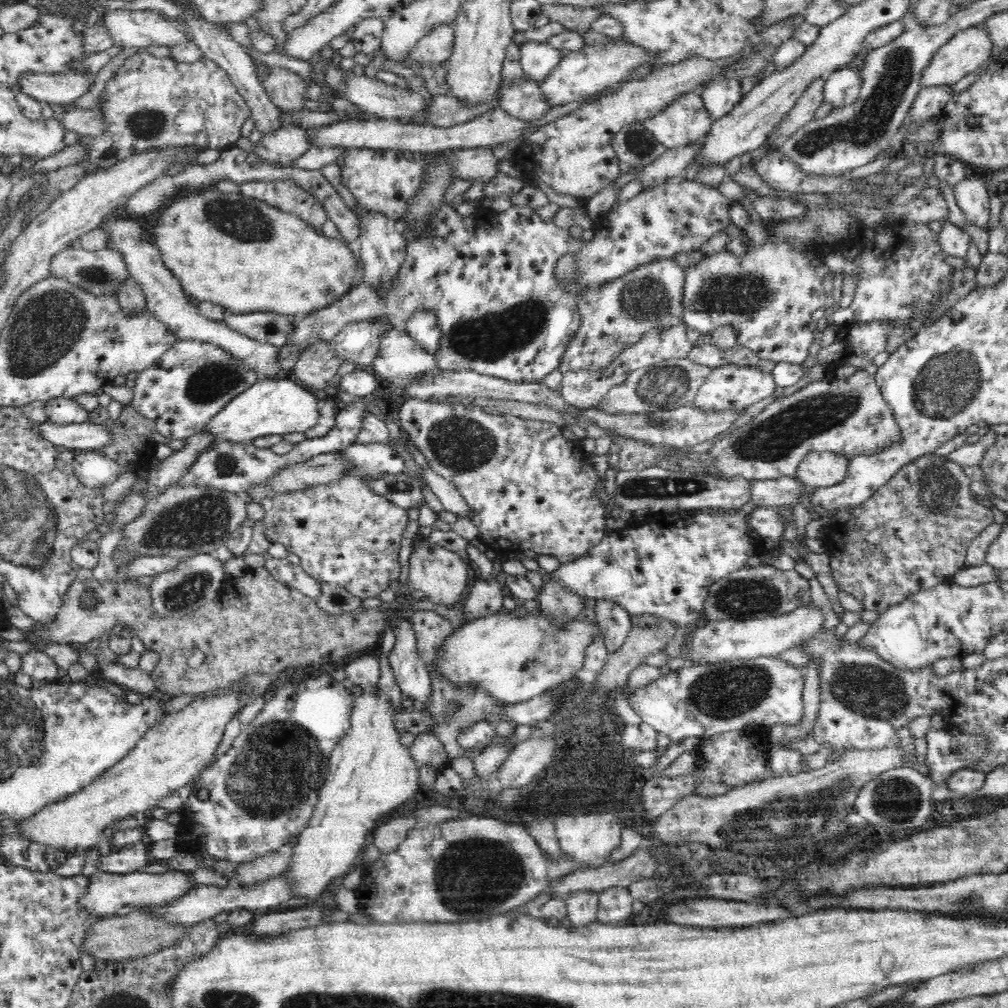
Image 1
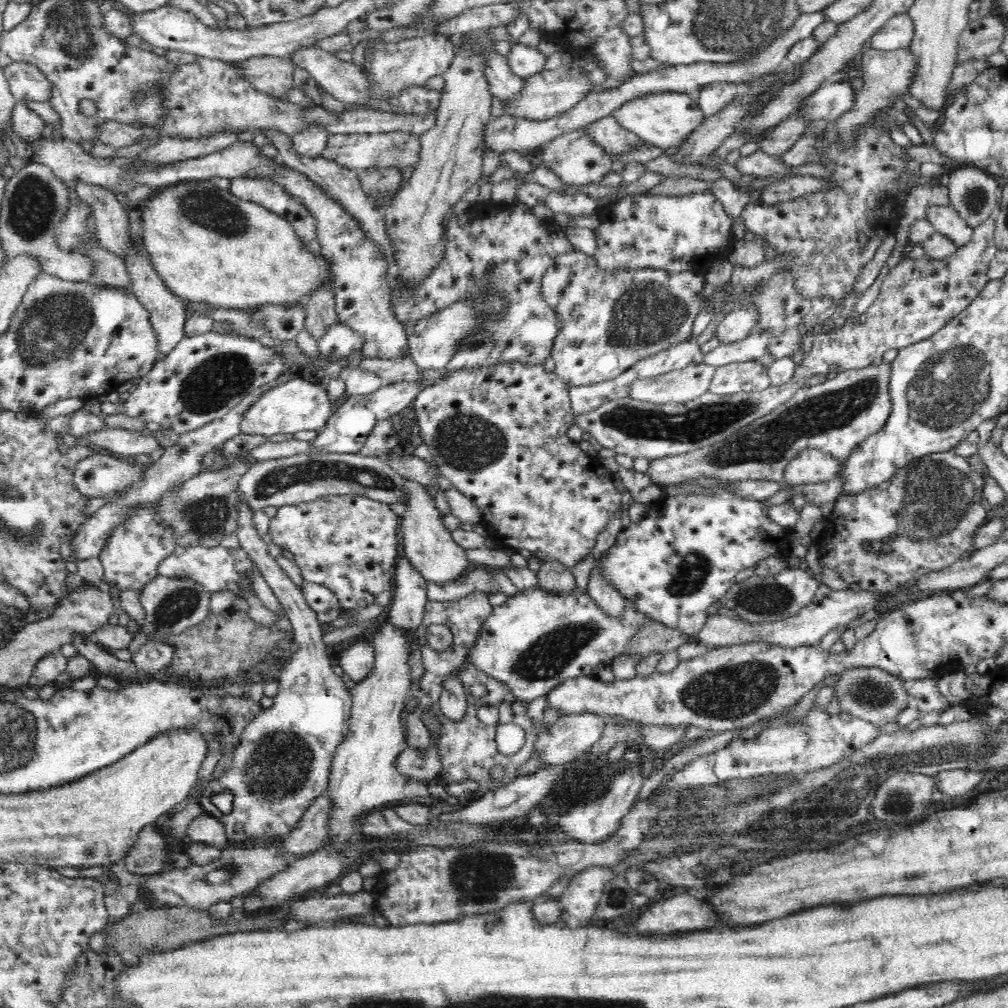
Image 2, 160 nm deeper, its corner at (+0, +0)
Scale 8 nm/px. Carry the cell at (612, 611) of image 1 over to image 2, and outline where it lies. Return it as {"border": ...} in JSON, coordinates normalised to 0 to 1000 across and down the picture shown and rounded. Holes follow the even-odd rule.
{"border":[[[587,563],[583,579],[583,589],[605,614],[614,615],[621,607],[622,595],[594,569],[593,564]]]}

